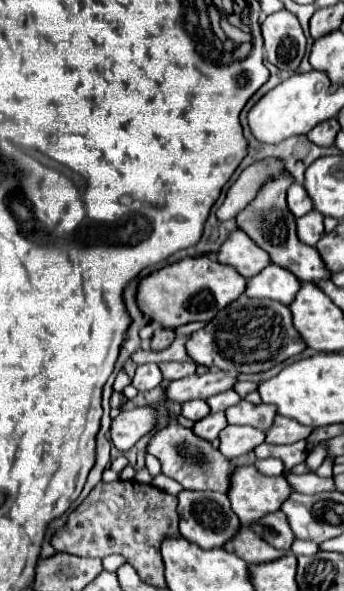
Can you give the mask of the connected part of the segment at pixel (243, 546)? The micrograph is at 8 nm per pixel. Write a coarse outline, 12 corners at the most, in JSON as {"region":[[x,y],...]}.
{"region":[[247,525],[223,547],[247,563],[275,561],[285,555],[269,547]]}

